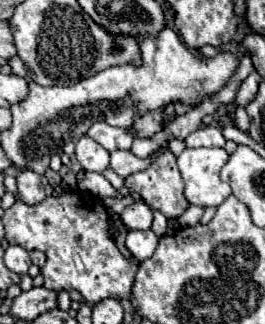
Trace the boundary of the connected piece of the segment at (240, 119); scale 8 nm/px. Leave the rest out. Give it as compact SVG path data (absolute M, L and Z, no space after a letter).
M237 106L237 108L235 108L233 122L235 122L235 126L237 126L239 130L243 130L243 132L247 132L247 130L249 130L249 116L247 116L245 108L241 108L241 106Z

